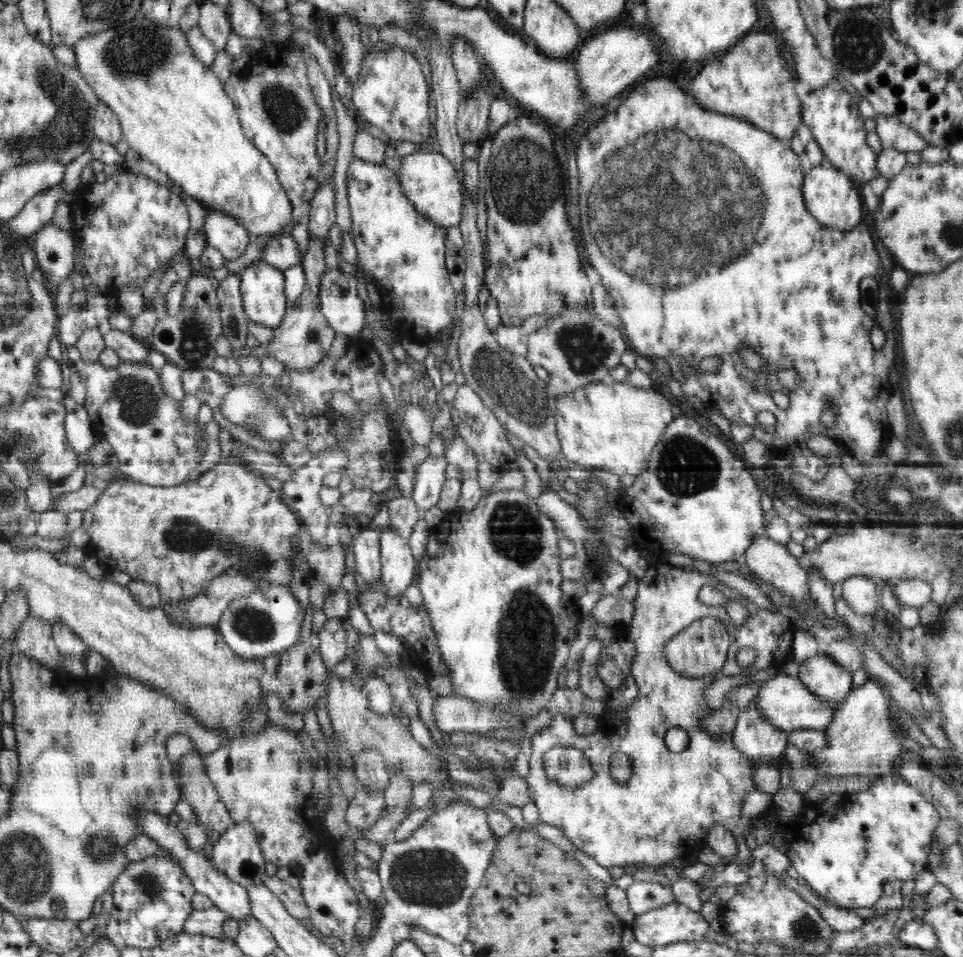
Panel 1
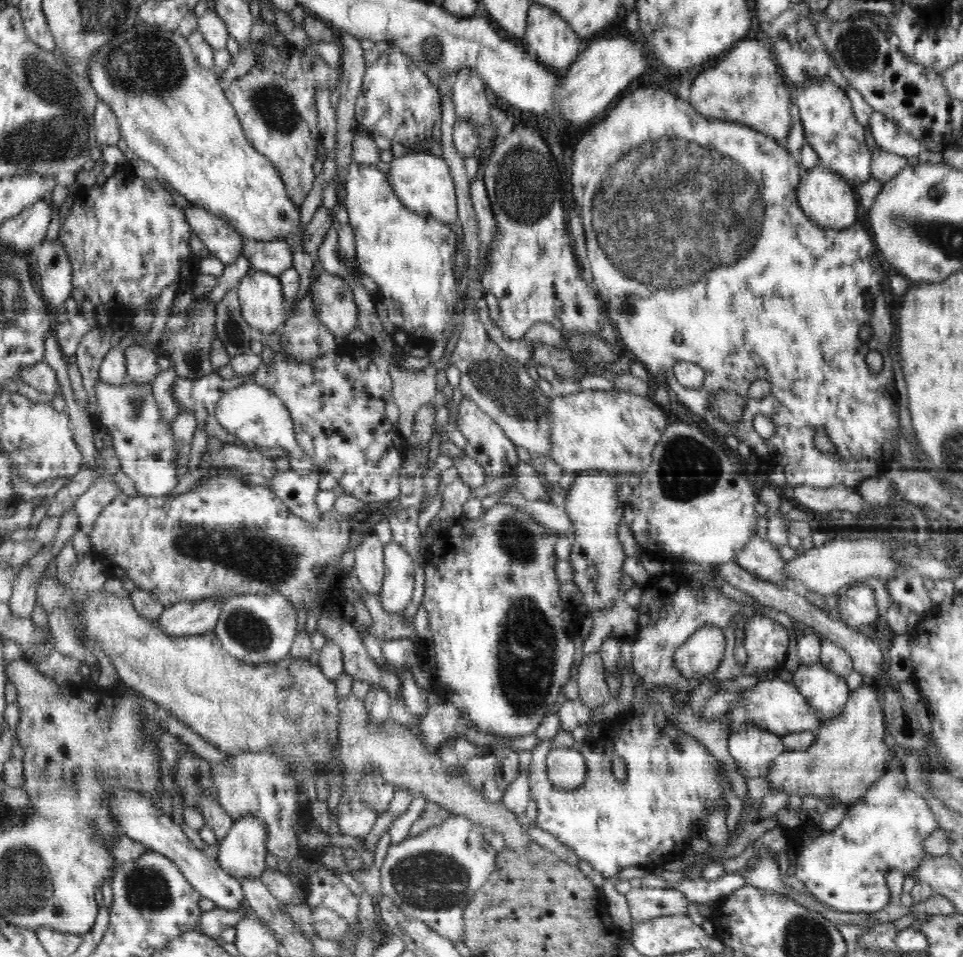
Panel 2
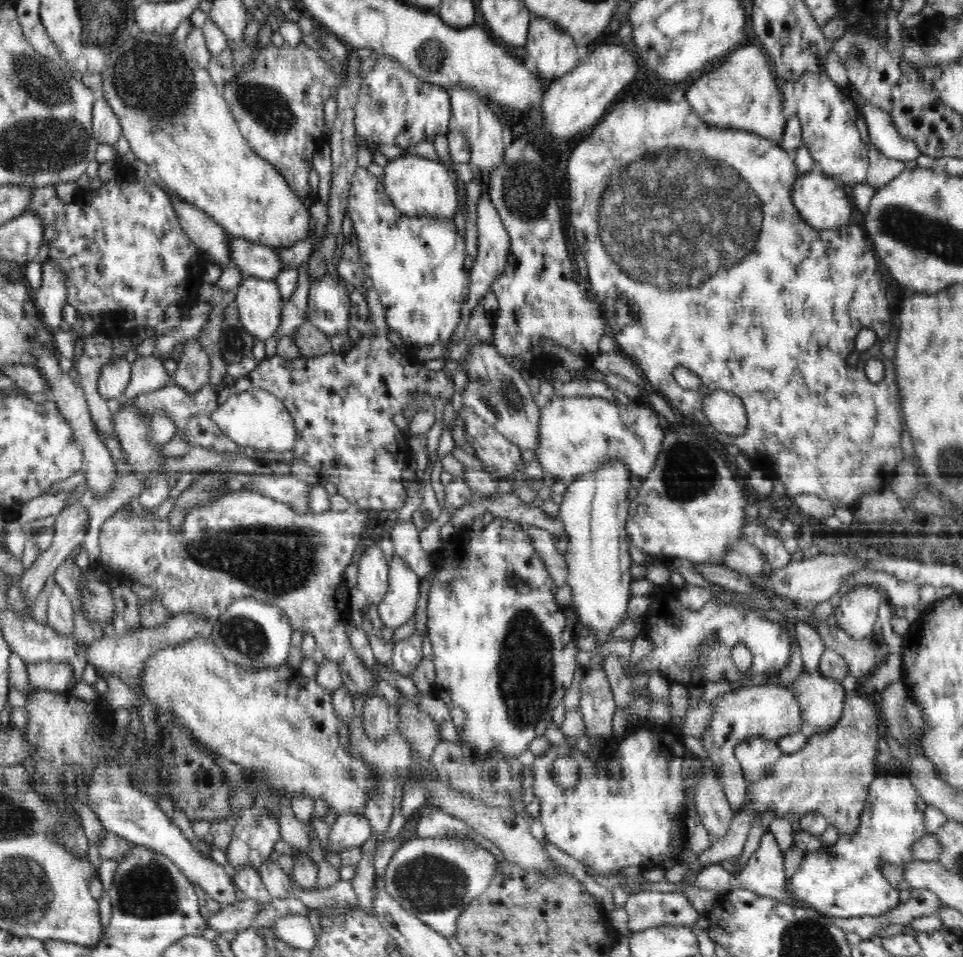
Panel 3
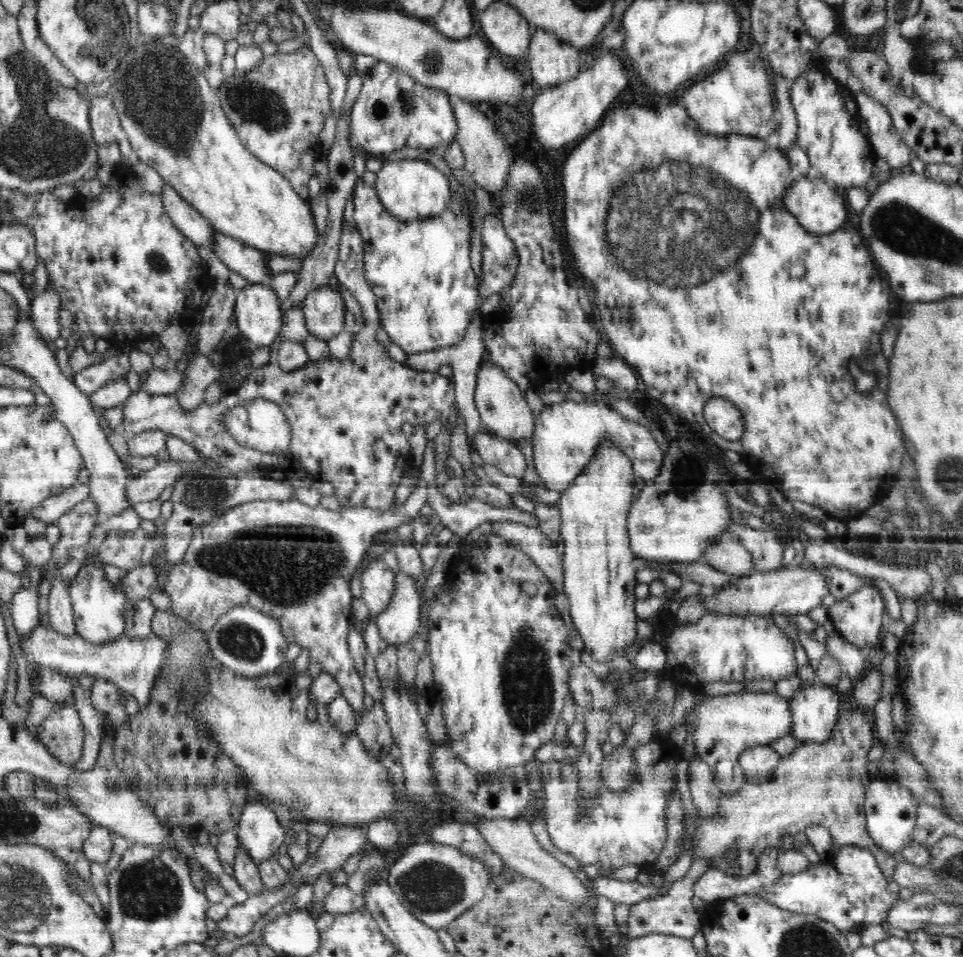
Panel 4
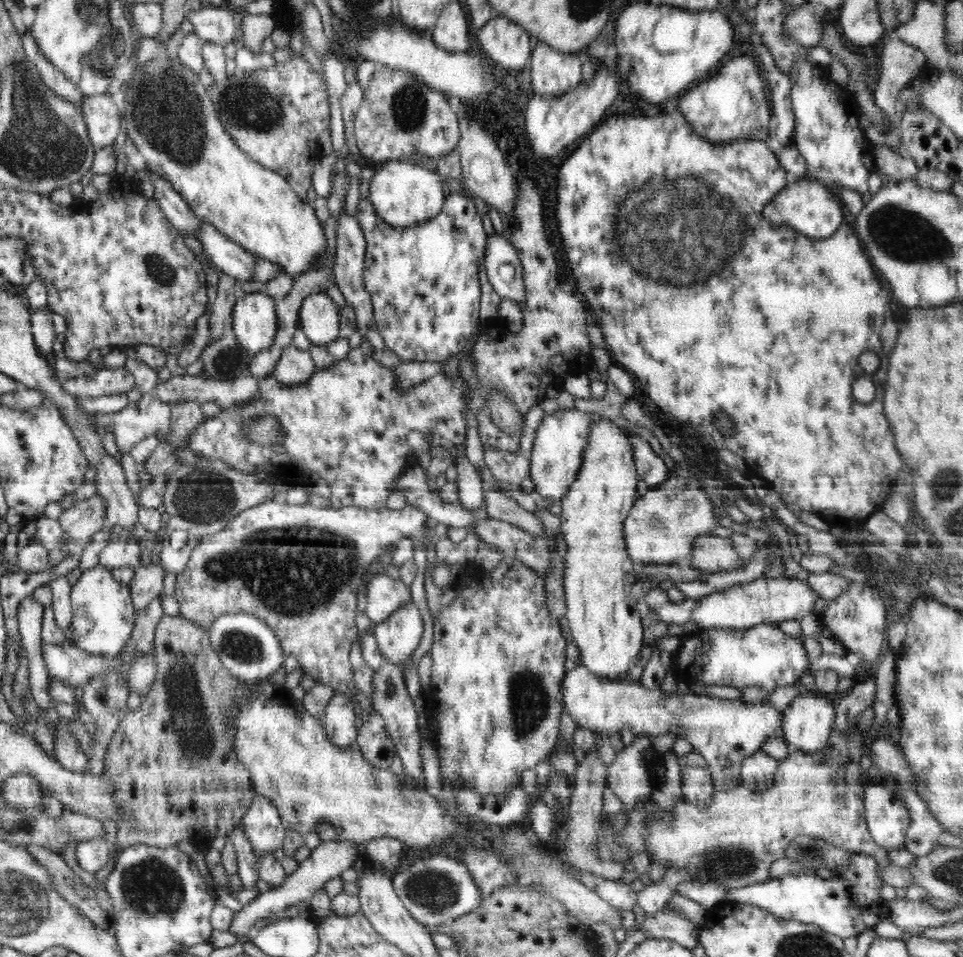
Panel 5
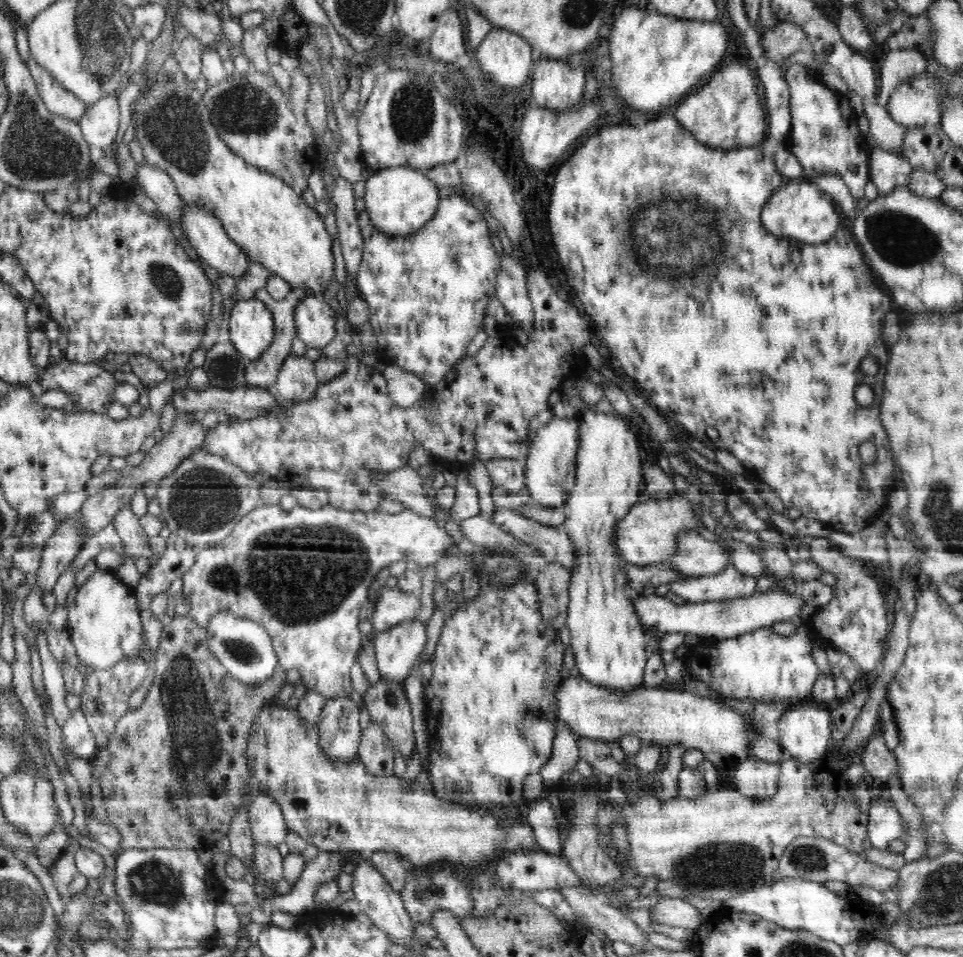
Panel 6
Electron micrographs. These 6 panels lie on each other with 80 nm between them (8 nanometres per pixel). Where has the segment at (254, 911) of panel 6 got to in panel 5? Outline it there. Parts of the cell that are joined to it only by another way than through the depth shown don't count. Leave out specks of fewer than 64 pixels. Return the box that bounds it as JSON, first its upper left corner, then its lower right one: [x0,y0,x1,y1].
[230,839,358,939]

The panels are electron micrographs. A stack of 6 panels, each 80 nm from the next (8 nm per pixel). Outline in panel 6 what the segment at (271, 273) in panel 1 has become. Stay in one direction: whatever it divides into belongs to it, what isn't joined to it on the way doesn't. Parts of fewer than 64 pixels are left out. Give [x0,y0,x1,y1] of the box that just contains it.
[229,298,274,360]

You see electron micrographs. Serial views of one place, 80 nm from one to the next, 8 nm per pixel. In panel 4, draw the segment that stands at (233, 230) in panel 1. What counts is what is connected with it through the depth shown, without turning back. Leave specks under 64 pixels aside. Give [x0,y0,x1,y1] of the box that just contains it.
[160,186,216,246]

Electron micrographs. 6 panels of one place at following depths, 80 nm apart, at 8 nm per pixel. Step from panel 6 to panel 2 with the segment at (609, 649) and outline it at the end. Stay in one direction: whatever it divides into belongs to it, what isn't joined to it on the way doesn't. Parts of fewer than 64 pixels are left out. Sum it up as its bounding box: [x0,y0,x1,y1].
[565,471,626,615]

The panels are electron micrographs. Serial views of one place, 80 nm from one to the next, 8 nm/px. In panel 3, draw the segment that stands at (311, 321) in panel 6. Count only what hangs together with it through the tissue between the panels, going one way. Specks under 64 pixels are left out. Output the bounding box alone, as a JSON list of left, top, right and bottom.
[307,273,350,336]

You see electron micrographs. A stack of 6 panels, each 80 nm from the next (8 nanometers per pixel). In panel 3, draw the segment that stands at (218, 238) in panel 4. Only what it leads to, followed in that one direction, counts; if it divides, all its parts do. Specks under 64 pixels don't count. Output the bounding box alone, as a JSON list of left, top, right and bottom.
[228,237,283,280]

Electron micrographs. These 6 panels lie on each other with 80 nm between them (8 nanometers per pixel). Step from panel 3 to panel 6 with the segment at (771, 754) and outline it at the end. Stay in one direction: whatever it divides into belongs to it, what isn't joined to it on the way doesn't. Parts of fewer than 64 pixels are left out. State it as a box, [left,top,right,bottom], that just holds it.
[733,758,781,799]

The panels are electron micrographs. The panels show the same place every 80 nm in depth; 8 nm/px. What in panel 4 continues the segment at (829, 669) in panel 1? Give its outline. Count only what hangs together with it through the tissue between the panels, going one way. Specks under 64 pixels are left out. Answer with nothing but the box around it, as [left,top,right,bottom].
[790,683,844,744]

